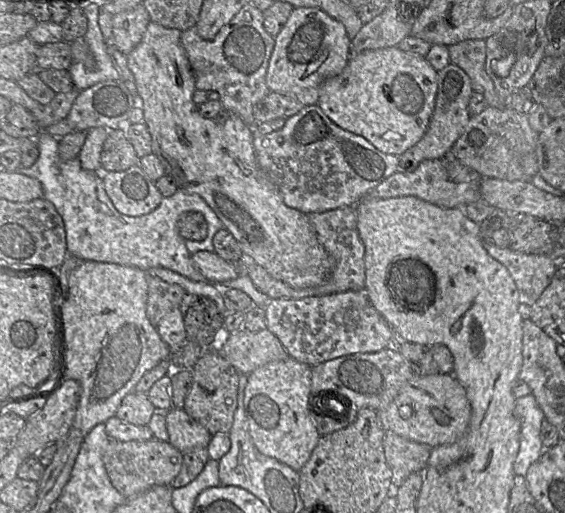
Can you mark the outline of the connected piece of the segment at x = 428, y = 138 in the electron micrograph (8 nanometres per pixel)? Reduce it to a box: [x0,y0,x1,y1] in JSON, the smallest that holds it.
[397,63,473,172]

